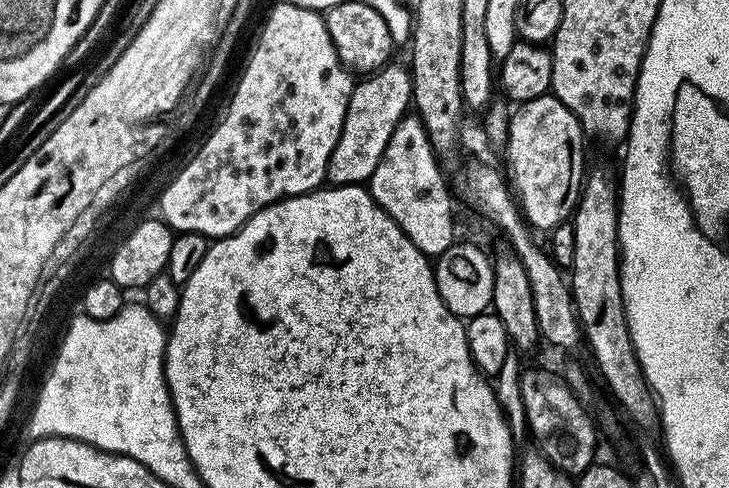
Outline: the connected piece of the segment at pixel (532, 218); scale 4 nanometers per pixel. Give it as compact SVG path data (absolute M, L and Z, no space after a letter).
M550 92L519 105L511 115L508 125L508 140L504 145L508 162L508 178L515 192L524 220L533 228L550 232L565 223L575 211L586 174L584 164L586 137L573 112Z

